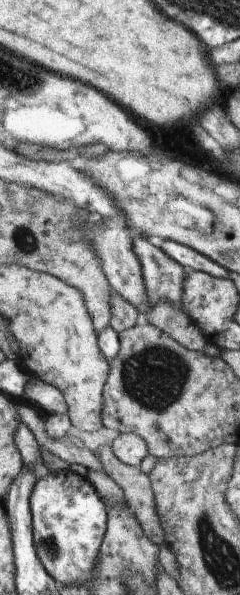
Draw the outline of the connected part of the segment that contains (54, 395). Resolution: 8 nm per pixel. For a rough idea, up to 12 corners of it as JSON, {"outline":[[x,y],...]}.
{"outline":[[28,378],[22,394],[46,414],[67,414],[60,390]]}

